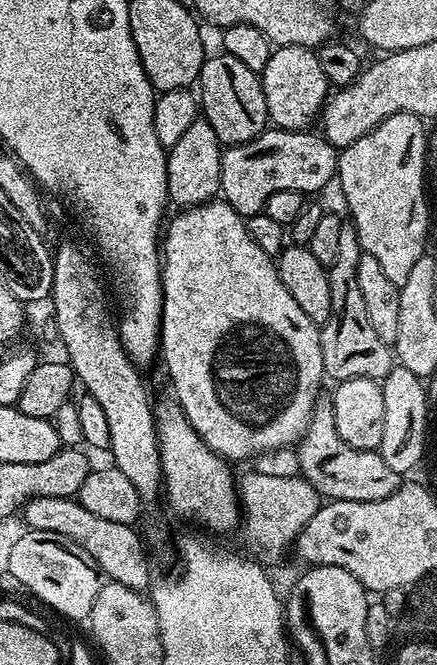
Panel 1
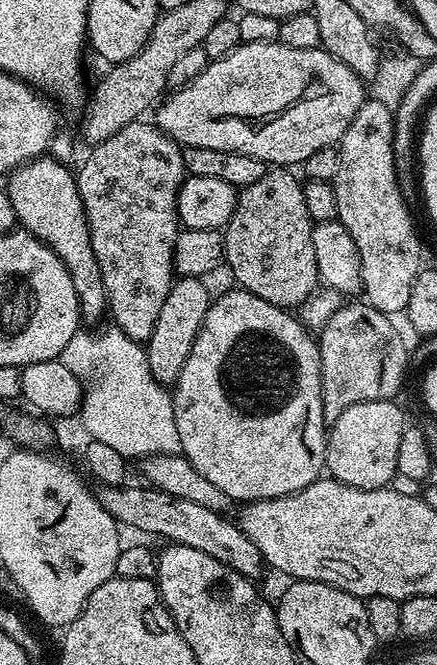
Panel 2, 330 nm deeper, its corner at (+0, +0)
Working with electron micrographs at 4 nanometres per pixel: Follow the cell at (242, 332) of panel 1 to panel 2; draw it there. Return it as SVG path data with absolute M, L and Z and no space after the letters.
M235 290L220 296L209 303L206 318L194 338L194 346L190 350L190 358L186 358L186 366L182 366L182 374L178 374L172 405L174 406L174 422L178 426L180 452L222 494L226 494L233 502L251 502L253 500L273 500L294 494L315 480L321 479L326 468L326 421L324 419L324 403L322 402L322 374L320 373L320 346L315 335L312 336L295 320L293 313L286 308L266 302L266 298L258 298L253 292Z

